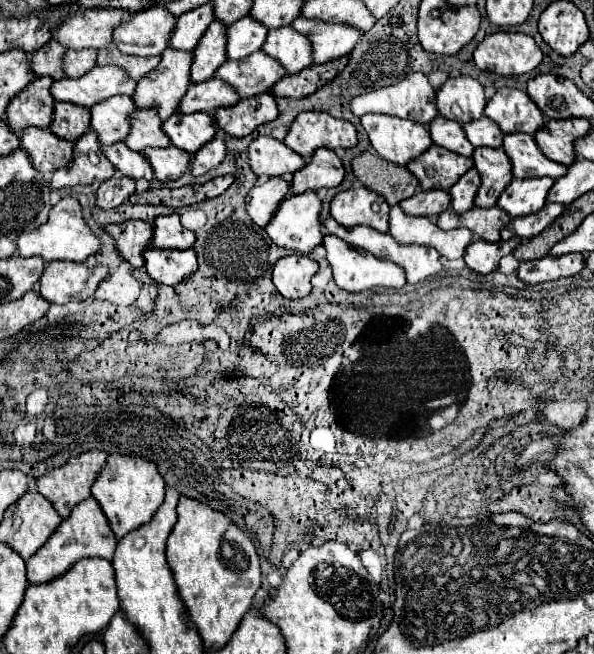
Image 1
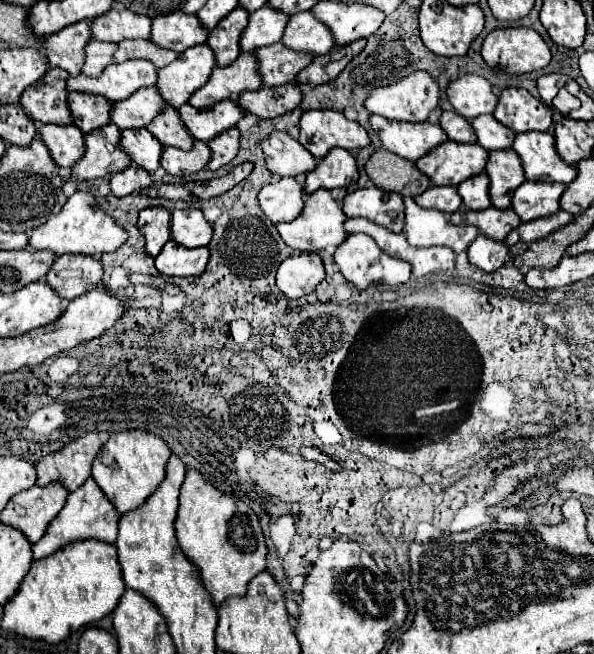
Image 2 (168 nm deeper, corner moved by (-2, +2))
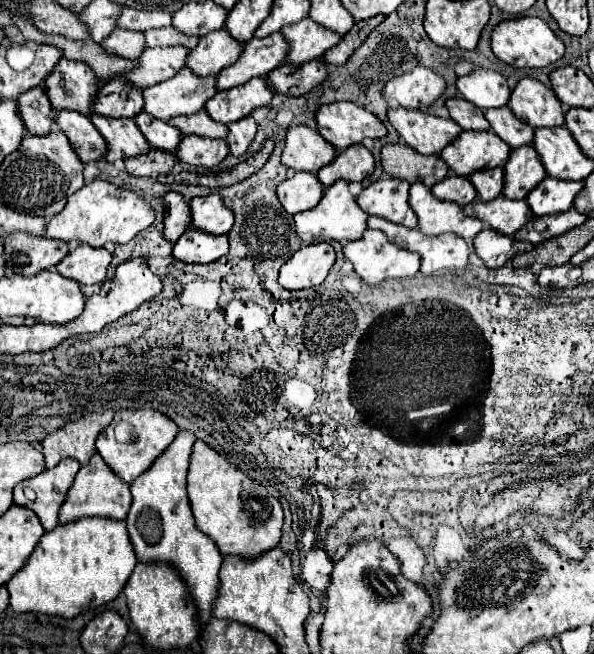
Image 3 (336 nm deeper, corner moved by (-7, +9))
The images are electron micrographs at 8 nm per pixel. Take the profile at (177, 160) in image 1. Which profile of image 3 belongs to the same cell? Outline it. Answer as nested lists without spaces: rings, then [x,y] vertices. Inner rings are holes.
[[[184,136],[176,156],[178,160],[194,166],[214,168],[228,156],[228,144],[220,138],[206,138],[206,136]]]

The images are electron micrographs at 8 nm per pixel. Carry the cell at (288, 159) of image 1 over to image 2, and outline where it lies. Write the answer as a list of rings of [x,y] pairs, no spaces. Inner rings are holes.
[[[273,131],[267,139],[263,139],[261,149],[265,153],[267,169],[279,177],[303,175],[317,165],[317,159],[301,147],[299,141],[281,131]]]

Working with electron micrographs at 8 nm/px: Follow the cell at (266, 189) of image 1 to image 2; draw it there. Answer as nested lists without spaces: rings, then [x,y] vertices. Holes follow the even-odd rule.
[[[281,177],[259,191],[259,207],[271,223],[293,221],[303,207],[303,185],[295,177]]]

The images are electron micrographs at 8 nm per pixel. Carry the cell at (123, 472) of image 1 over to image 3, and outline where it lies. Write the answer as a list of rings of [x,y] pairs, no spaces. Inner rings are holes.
[[[128,408],[118,410],[114,420],[98,434],[96,448],[100,450],[104,462],[126,482],[134,482],[176,438],[178,426],[162,412],[152,408]]]

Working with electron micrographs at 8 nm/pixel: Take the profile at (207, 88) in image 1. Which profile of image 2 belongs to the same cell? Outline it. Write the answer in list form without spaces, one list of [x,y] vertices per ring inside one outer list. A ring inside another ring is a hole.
[[[253,53],[239,55],[229,67],[215,67],[209,81],[197,89],[189,105],[197,109],[213,107],[223,99],[235,99],[243,91],[257,91],[257,63],[253,63]]]

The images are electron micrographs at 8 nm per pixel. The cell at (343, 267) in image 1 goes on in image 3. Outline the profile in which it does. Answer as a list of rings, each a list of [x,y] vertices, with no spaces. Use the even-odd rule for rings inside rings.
[[[366,230],[364,236],[358,242],[348,242],[344,246],[344,256],[352,262],[356,274],[366,282],[366,284],[380,284],[388,278],[406,278],[406,276],[416,276],[420,270],[420,256],[402,250],[396,244],[392,244],[380,230]]]

